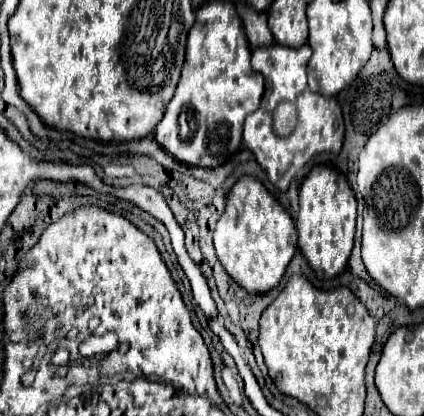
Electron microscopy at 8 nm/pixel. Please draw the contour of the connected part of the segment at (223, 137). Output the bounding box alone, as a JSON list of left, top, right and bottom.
[154,2,264,166]

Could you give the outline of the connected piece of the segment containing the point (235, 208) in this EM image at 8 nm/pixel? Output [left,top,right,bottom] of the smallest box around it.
[214,176,298,294]

